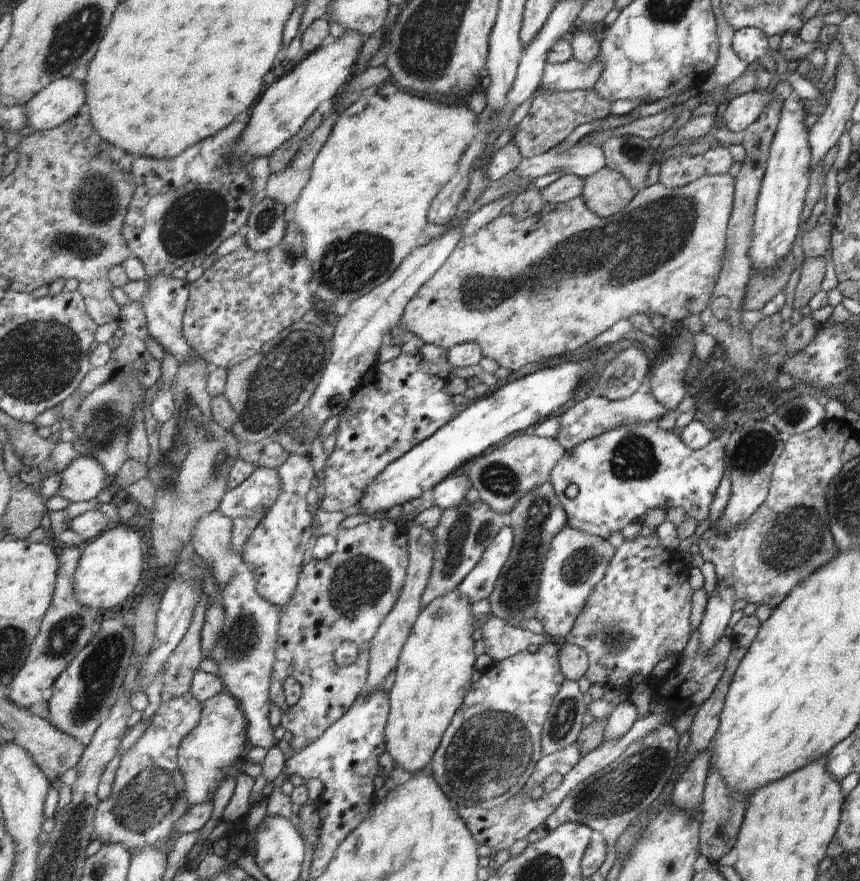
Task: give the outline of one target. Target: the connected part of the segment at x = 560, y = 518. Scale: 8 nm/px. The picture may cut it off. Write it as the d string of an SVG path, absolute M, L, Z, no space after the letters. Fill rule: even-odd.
M549 482L547 486L541 486L531 494L527 494L517 504L517 508L509 516L505 516L505 526L511 526L515 530L517 544L491 596L491 606L497 618L503 618L515 628L521 628L527 620L539 618L539 590L541 590L539 582L545 570L543 566L547 562L549 550L553 548L553 540L567 526L567 516L565 510L561 508L561 498L557 496L555 486Z

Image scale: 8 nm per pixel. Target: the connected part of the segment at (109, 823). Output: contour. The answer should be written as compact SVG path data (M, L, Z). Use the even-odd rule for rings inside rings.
M203 596L201 606L195 612L195 620L191 630L187 632L187 636L183 638L183 642L179 644L179 648L173 652L173 656L167 660L165 664L165 674L163 674L163 690L161 690L161 706L153 716L153 724L151 728L145 732L145 736L121 756L121 766L117 770L115 782L113 782L113 792L105 798L101 798L99 810L97 810L97 820L95 820L95 838L99 836L101 844L125 844L131 854L135 854L137 850L145 848L145 846L155 846L159 850L165 850L165 842L167 838L175 832L173 824L189 810L193 808L189 804L189 796L187 796L187 780L185 774L181 772L181 760L179 760L179 752L181 752L181 744L185 742L185 738L201 724L201 716L205 716L205 704L201 700L197 700L197 696L193 696L193 678L199 672L199 668L203 666L205 654L203 654L203 630L207 624L207 612L211 608L211 596Z

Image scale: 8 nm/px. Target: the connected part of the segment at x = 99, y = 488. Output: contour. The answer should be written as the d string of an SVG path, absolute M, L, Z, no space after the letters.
M79 456L79 458L75 458L65 468L65 472L61 474L61 480L63 480L63 484L59 488L59 494L69 502L89 502L89 500L95 500L103 490L111 490L111 484L107 484L109 472L105 470L105 466L95 456Z

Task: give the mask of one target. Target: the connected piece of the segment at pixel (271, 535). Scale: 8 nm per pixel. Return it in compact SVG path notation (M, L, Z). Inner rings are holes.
M291 454L289 460L279 468L281 474L281 486L283 492L277 498L277 504L269 510L269 514L263 518L259 528L253 532L251 540L247 542L243 550L243 560L249 564L253 574L259 580L259 592L279 608L287 608L291 600L297 594L301 572L303 572L303 560L307 554L307 548L313 548L315 536L313 536L313 514L307 508L307 492L311 490L311 480L315 478L311 458Z

